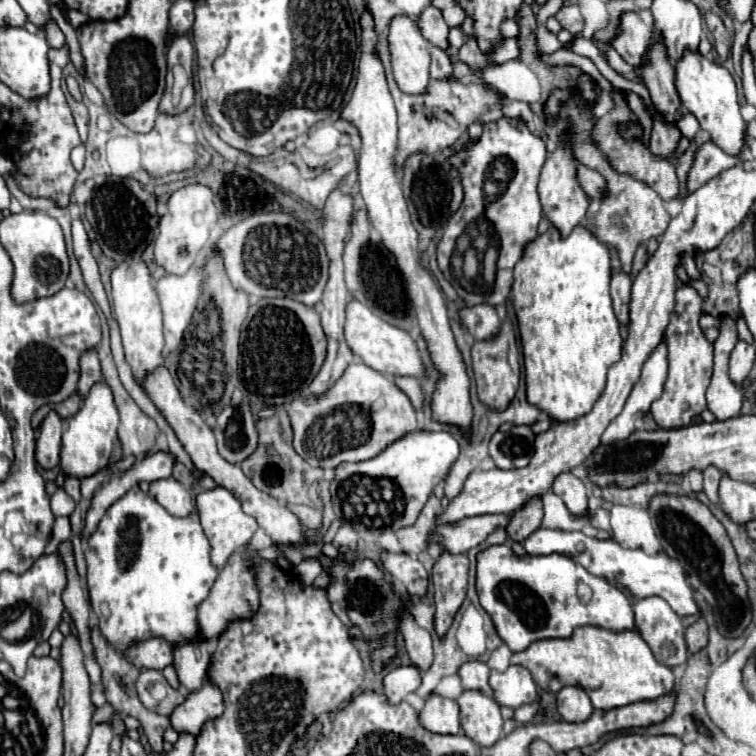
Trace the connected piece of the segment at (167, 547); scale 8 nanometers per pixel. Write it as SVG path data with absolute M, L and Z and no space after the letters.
M135 486L125 496L115 500L115 504L111 504L87 544L89 546L85 550L85 561L89 600L91 608L99 618L101 634L107 638L107 642L115 650L123 652L127 646L139 640L161 636L174 647L173 666L177 670L179 682L187 686L187 690L201 688L201 684L207 680L207 666L211 662L211 656L209 640L199 636L197 606L209 596L209 590L219 572L209 560L209 540L203 534L197 512L191 512L191 516L185 518L171 516L151 496L141 492L139 486Z

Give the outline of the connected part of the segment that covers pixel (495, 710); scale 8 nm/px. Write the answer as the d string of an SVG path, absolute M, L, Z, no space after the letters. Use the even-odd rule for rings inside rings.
M465 690L457 704L461 708L461 728L479 746L491 746L501 738L503 718L497 702L481 692Z

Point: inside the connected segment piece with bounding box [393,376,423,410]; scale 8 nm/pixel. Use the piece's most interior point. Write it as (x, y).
(408, 384)

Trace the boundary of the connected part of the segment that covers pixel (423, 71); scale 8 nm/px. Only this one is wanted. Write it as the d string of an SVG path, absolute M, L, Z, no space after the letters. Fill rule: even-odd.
M395 16L387 28L391 66L399 88L407 94L423 94L429 82L429 50L419 24L407 16Z

